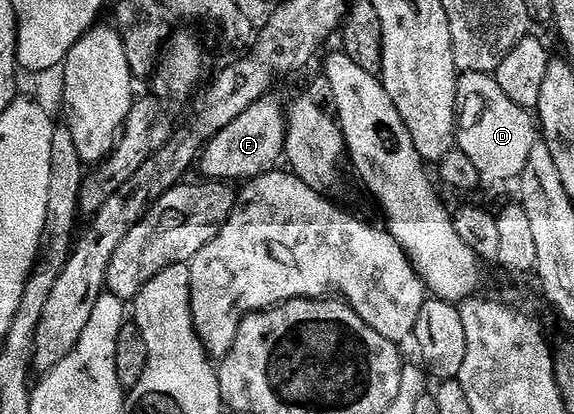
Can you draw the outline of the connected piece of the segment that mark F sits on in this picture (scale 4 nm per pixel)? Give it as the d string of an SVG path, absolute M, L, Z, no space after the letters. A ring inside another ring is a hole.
M268 95L249 107L229 127L225 127L211 142L204 147L203 154L197 162L198 172L203 172L211 183L242 183L254 182L256 177L266 173L274 173L280 168L279 157L287 151L287 133L289 117L285 105L274 101L274 96Z

